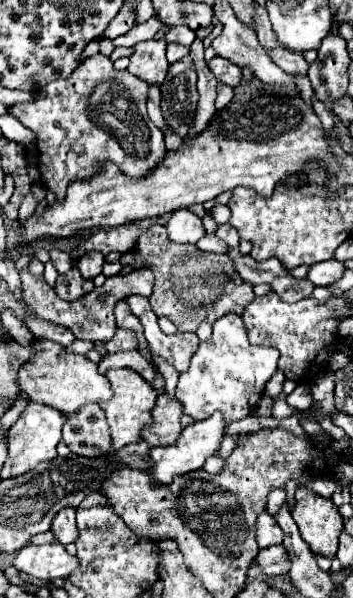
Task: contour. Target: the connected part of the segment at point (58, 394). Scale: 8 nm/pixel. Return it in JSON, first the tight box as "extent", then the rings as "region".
{"extent":[17,340,113,414],"region":[[[49,340],[33,342],[33,356],[19,368],[17,374],[17,384],[21,386],[21,392],[29,396],[29,400],[57,408],[63,414],[71,414],[87,402],[101,402],[113,396],[109,380],[97,372],[95,362],[81,354],[69,354],[61,344]]]}

